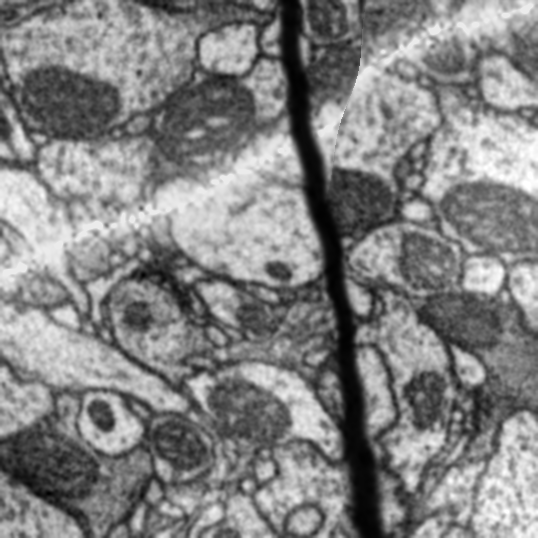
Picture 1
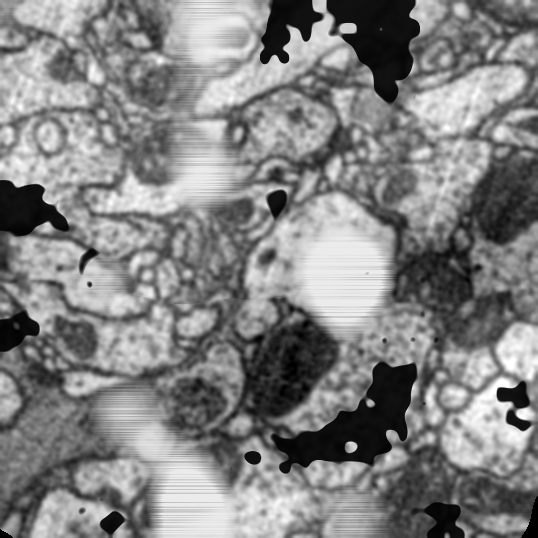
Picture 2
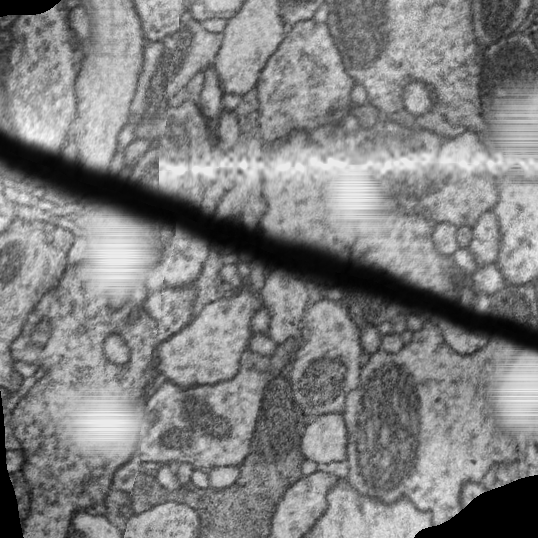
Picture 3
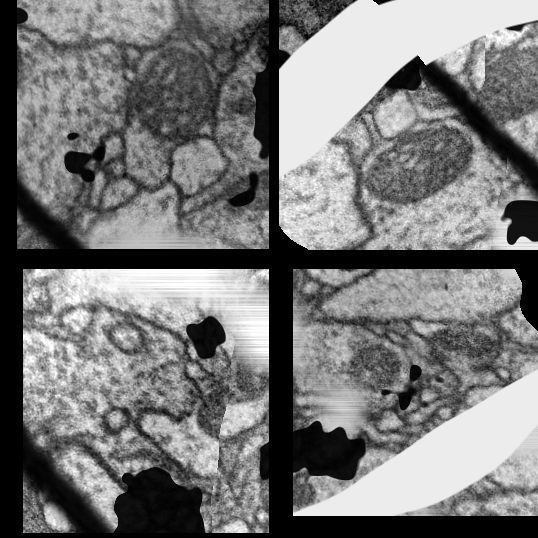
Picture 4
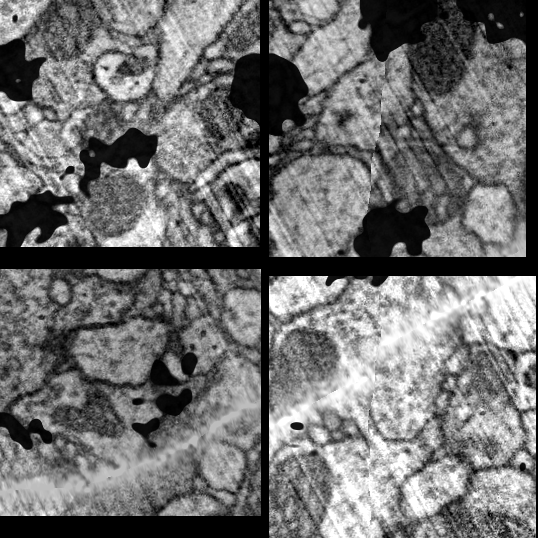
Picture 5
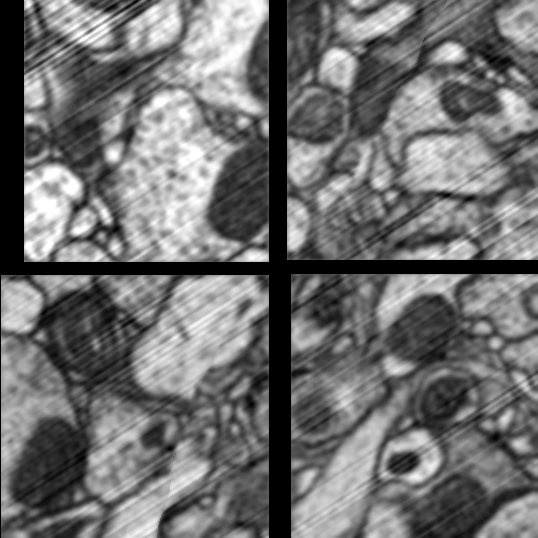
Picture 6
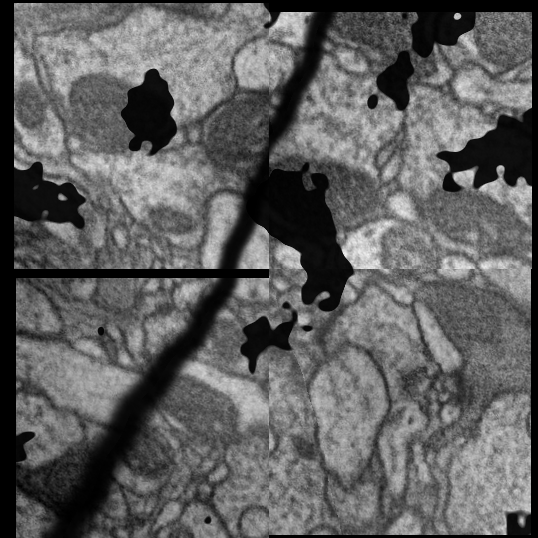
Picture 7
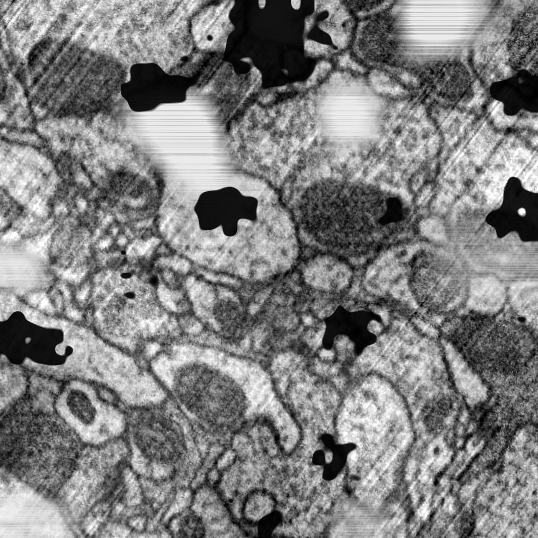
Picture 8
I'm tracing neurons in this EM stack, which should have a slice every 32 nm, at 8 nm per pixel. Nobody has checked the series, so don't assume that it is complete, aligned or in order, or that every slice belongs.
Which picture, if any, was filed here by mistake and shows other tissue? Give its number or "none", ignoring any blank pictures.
none

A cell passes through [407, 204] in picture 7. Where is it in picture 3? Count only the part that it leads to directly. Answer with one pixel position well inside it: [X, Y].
[370, 340]

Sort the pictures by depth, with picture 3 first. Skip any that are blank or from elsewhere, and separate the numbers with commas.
3, 5, 4, 6, 1, 2, 8, 7

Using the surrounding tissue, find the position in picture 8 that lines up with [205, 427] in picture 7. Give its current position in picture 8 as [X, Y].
[214, 413]

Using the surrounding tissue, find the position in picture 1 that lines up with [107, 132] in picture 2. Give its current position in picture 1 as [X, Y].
[264, 472]

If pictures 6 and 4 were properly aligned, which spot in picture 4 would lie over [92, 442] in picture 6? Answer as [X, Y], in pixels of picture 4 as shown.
[255, 22]

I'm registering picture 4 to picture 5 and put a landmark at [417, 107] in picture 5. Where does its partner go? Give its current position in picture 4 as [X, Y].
[240, 46]

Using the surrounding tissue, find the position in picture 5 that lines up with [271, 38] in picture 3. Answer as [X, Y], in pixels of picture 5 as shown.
[349, 59]

